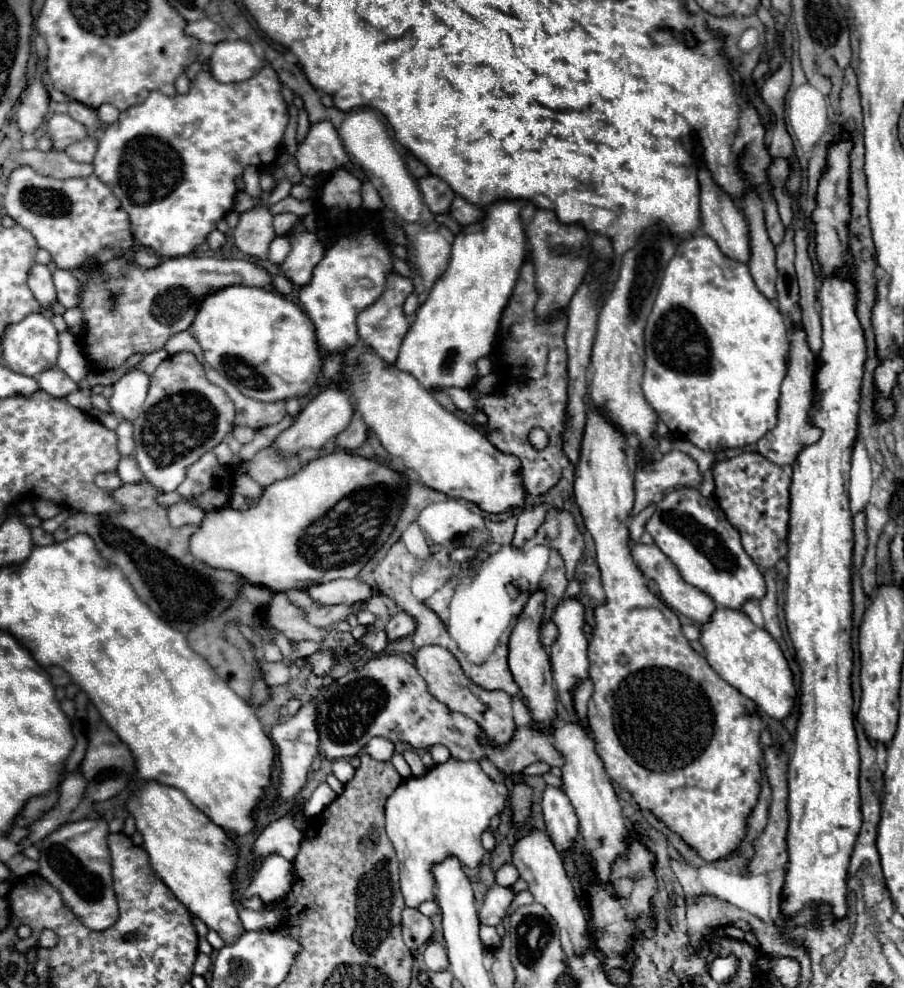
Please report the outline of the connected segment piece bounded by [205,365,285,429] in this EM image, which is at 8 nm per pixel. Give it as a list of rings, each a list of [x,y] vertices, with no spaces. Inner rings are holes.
[[[205,365],[207,371],[207,379],[215,385],[219,385],[221,389],[225,389],[225,393],[231,397],[231,401],[235,403],[235,425],[247,425],[251,429],[263,429],[267,425],[275,425],[285,417],[285,403],[277,401],[277,403],[261,403],[257,399],[249,399],[245,395],[241,395],[237,391],[237,387],[233,387],[231,381],[223,379],[221,375],[217,375],[217,371],[213,371],[211,367]]]

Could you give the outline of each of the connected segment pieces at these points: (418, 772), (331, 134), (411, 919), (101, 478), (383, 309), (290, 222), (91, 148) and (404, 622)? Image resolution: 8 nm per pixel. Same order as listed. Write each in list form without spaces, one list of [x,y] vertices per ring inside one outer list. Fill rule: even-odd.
[[[405,751],[403,757],[405,757],[405,761],[409,763],[409,767],[411,767],[411,771],[413,771],[415,777],[421,777],[421,775],[427,771],[427,767],[423,765],[421,757],[419,757],[415,751]]]
[[[329,121],[313,123],[307,137],[299,143],[297,155],[299,169],[305,177],[315,177],[317,173],[333,173],[335,169],[353,169],[349,155],[337,135],[337,129]]]
[[[407,907],[403,911],[403,939],[409,949],[423,947],[433,935],[433,923],[429,917],[419,913],[413,907]]]
[[[109,471],[109,473],[101,473],[95,477],[95,483],[101,487],[101,489],[107,489],[107,491],[115,491],[117,487],[123,487],[123,481],[119,479],[117,471]]]
[[[389,273],[387,275],[387,285],[385,285],[385,291],[383,295],[373,303],[369,305],[367,309],[363,309],[359,315],[357,315],[357,327],[359,327],[359,337],[381,357],[385,359],[387,363],[395,363],[397,359],[397,351],[401,347],[401,341],[409,329],[409,321],[405,319],[405,313],[403,313],[403,303],[407,299],[407,295],[413,293],[413,281],[411,277],[403,277],[399,273]]]
[[[281,213],[281,215],[275,215],[275,221],[273,221],[273,227],[279,235],[287,235],[301,219],[293,213]]]
[[[85,137],[83,141],[77,141],[65,149],[65,153],[73,161],[81,161],[81,163],[91,163],[95,151],[97,151],[97,139],[93,137]]]
[[[397,611],[397,615],[391,617],[391,621],[385,625],[389,641],[413,635],[413,627],[417,627],[417,623],[413,623],[413,617],[405,615],[405,611]]]

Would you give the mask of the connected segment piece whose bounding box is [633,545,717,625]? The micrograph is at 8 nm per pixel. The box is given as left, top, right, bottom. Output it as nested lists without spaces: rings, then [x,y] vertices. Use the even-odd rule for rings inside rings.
[[[635,545],[633,547],[633,559],[637,561],[637,565],[645,573],[645,577],[647,579],[653,579],[659,585],[661,599],[673,611],[683,613],[685,617],[689,617],[691,621],[695,621],[699,625],[705,625],[705,623],[711,621],[711,615],[717,609],[717,605],[713,603],[713,599],[709,599],[709,595],[705,595],[701,589],[685,583],[685,579],[681,579],[681,573],[677,571],[677,567],[673,567],[673,561],[657,545]]]

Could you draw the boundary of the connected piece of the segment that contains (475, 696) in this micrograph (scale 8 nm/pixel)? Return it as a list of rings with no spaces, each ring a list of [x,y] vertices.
[[[421,647],[415,653],[415,667],[419,669],[419,675],[427,681],[429,693],[441,701],[449,711],[453,713],[463,713],[469,719],[473,719],[481,733],[479,741],[481,745],[491,745],[491,747],[503,747],[511,741],[515,733],[515,721],[513,721],[513,711],[511,711],[511,697],[505,691],[485,691],[477,687],[461,669],[459,661],[455,655],[443,647]]]

